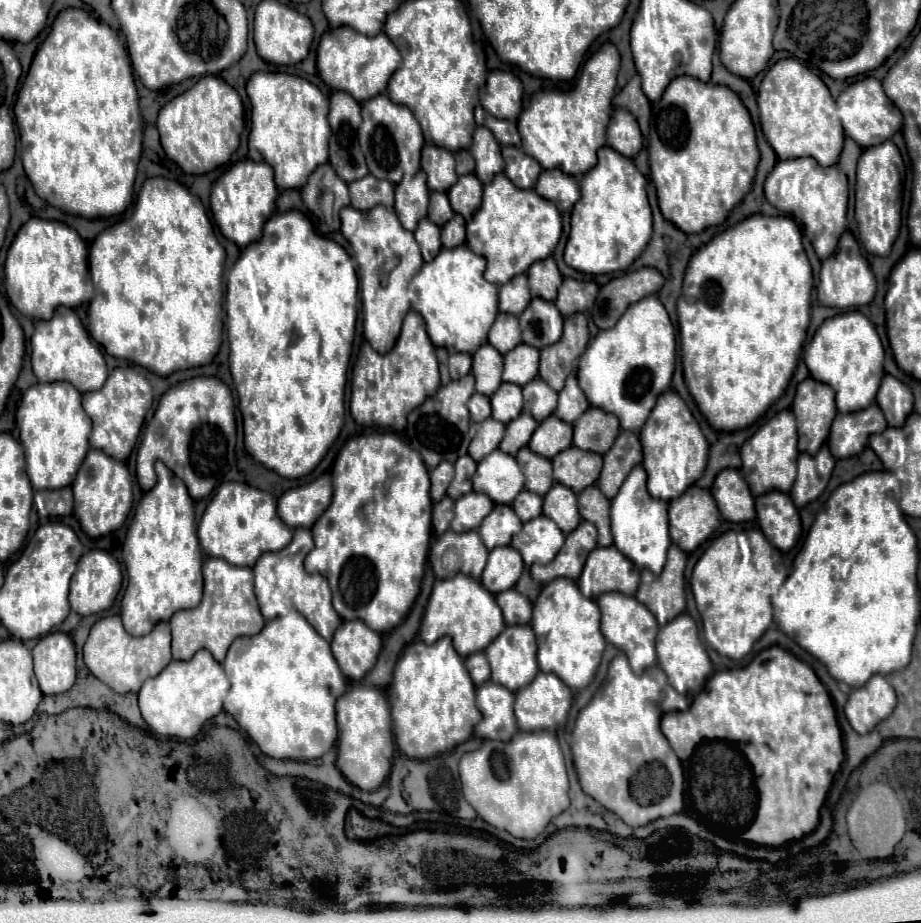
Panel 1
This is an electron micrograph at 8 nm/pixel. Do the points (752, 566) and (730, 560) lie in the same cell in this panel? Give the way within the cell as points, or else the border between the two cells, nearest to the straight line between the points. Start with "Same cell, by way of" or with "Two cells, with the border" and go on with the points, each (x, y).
Same cell, by way of (739, 577), (732, 580)

